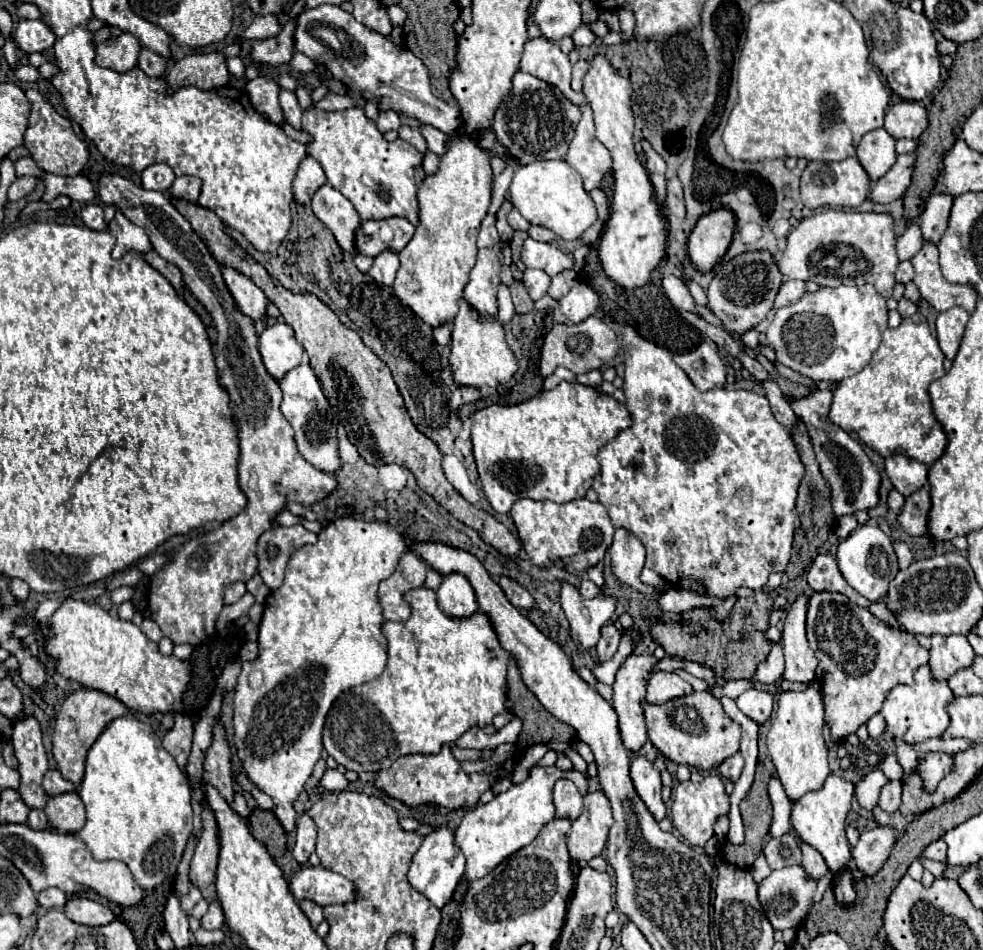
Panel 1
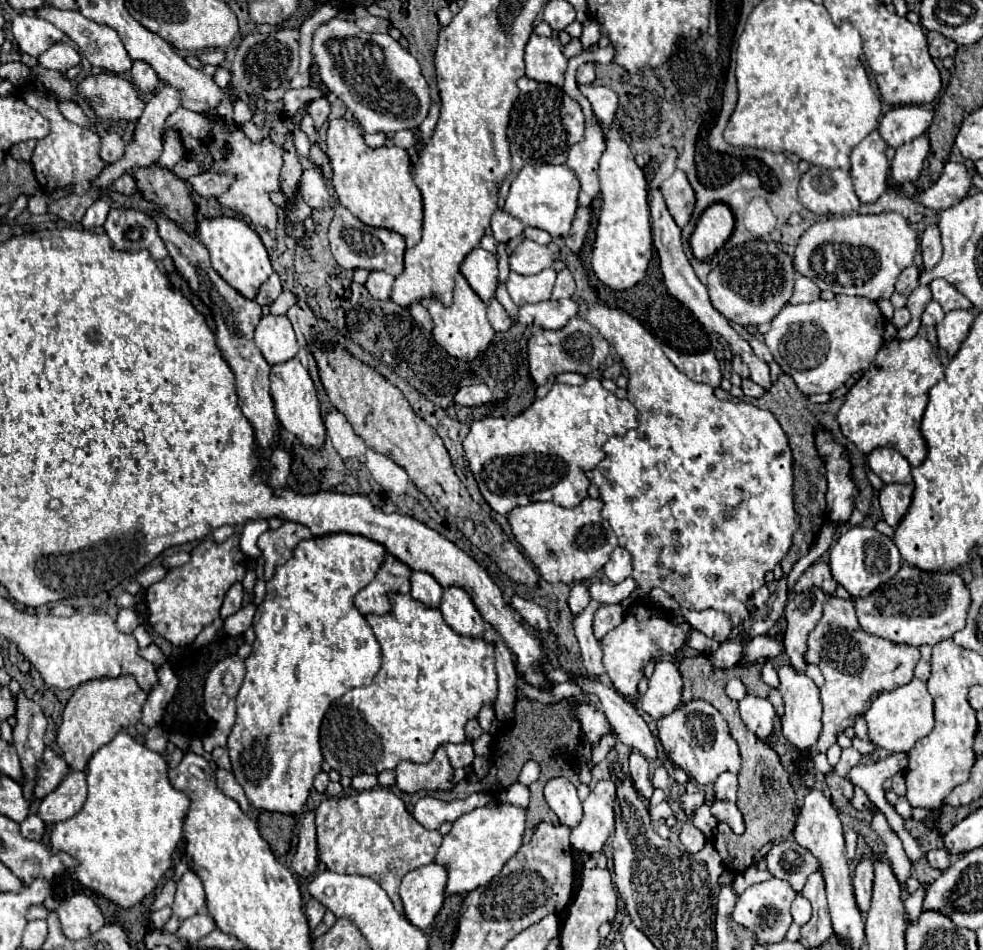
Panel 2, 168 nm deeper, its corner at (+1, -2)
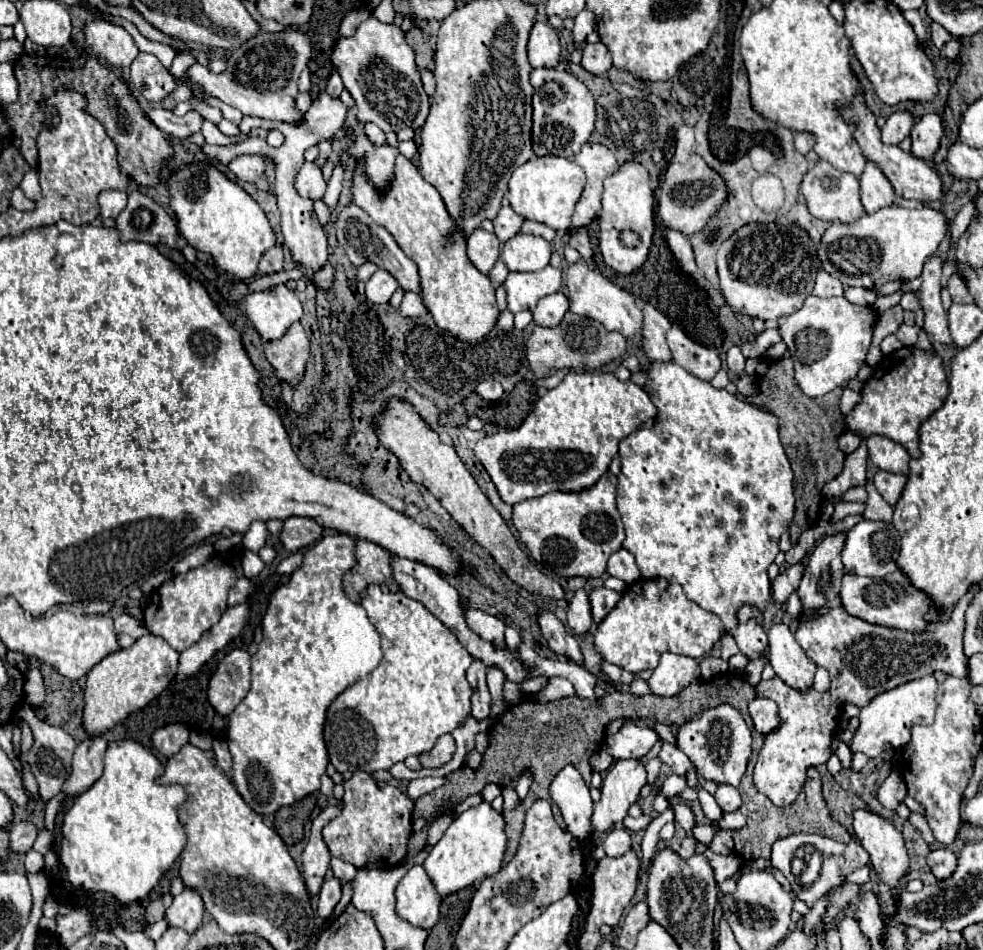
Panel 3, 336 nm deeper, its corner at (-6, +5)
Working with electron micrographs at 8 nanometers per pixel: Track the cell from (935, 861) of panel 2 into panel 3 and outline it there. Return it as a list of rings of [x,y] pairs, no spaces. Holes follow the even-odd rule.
[[[936,848],[928,854],[928,866],[938,880],[944,880],[956,870],[956,854],[950,848]]]

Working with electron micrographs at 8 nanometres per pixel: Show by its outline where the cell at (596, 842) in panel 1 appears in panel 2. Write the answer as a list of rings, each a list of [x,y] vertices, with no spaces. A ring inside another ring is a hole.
[[[599,781],[589,797],[583,801],[583,819],[571,831],[571,845],[575,851],[599,853],[605,841],[615,833],[615,781]]]

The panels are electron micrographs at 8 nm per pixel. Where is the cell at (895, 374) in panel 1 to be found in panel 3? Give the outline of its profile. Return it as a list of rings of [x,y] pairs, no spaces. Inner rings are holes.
[[[904,346],[882,358],[874,376],[862,386],[860,402],[846,414],[848,430],[870,438],[874,434],[888,436],[902,444],[912,458],[920,456],[918,430],[920,424],[942,406],[948,396],[948,378],[942,358],[934,350]]]

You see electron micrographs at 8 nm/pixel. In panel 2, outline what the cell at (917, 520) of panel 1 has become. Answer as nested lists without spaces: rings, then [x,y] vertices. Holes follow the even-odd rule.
[[[891,483],[891,485],[883,485],[879,491],[879,505],[883,511],[883,519],[895,527],[903,513],[907,511],[909,503],[911,503],[911,493],[913,493],[913,485],[903,485],[903,483]]]

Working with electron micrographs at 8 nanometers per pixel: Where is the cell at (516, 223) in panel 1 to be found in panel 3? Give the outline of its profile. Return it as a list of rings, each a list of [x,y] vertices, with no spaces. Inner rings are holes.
[[[502,206],[500,212],[498,212],[498,216],[494,218],[494,232],[496,232],[496,236],[498,236],[502,242],[506,242],[506,240],[510,240],[514,234],[520,232],[522,222],[524,222],[524,218],[522,218],[520,214],[516,214],[510,206]]]

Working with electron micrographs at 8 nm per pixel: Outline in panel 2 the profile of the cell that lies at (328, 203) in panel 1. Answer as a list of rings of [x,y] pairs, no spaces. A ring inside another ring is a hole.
[[[317,169],[303,171],[301,183],[299,183],[299,195],[311,209],[319,209],[319,207],[327,205],[329,193],[327,193],[325,183],[321,179],[321,173]]]

